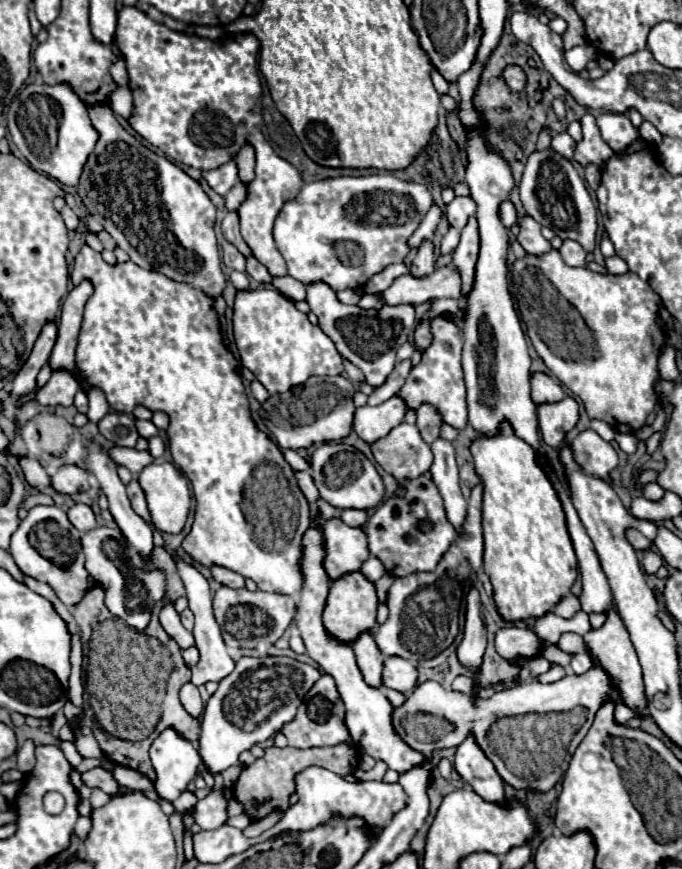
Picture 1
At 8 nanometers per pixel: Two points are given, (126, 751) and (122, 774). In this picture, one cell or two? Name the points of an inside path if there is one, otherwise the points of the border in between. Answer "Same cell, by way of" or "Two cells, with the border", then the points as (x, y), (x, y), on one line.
Two cells, with the border (114, 763), (126, 766), (126, 768), (132, 768), (132, 770), (138, 770), (138, 772), (150, 778), (154, 783)

